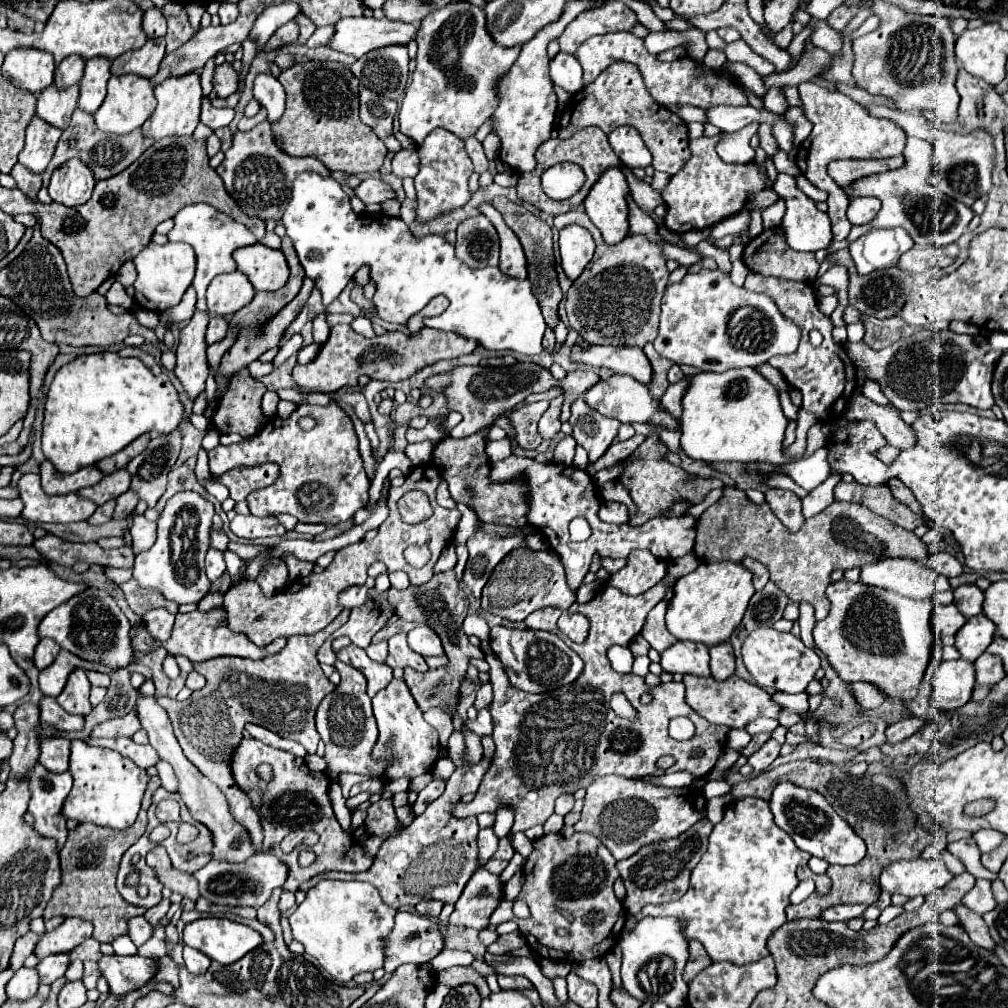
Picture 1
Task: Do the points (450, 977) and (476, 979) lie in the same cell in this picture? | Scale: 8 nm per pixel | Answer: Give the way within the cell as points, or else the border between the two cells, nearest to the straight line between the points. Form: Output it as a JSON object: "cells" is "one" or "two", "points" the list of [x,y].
{"cells":"one","points":[[463,978]]}

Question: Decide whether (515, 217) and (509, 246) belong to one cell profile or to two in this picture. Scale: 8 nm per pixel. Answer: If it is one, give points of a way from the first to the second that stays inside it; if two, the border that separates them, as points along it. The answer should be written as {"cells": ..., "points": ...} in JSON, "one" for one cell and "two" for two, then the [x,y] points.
{"cells":"two","points":[[491,204],[502,214],[506,225],[518,236],[528,262],[528,278]]}

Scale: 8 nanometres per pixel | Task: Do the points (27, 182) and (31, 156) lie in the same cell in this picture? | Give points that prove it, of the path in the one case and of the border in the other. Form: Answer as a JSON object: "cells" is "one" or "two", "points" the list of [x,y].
{"cells":"two","points":[[18,162],[20,165],[27,167],[31,172],[41,174]]}

